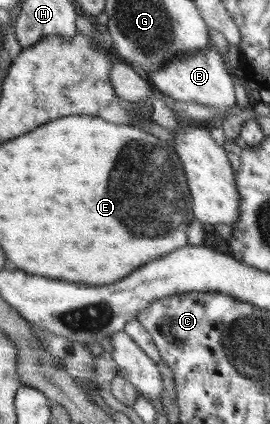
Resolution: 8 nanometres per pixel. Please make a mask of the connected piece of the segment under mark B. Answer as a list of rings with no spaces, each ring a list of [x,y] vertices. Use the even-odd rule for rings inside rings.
[[[215,47],[168,60],[164,64],[164,68],[148,72],[148,75],[155,88],[176,101],[204,104],[204,106],[212,108],[216,114],[225,117],[237,106],[234,82],[232,81],[233,72],[226,69],[222,61],[222,54],[218,53]]]

